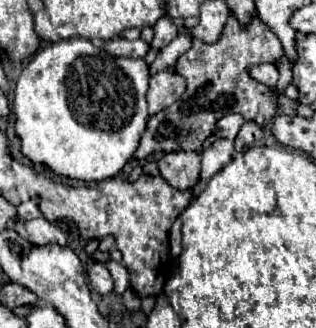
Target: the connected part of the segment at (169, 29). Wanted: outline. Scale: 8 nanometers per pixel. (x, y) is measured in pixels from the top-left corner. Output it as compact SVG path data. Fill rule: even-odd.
M161 18L157 24L155 24L155 36L153 36L153 40L151 40L151 48L155 48L155 50L161 50L163 46L167 46L179 32L177 32L177 28L175 28L175 24L171 22L171 18Z

